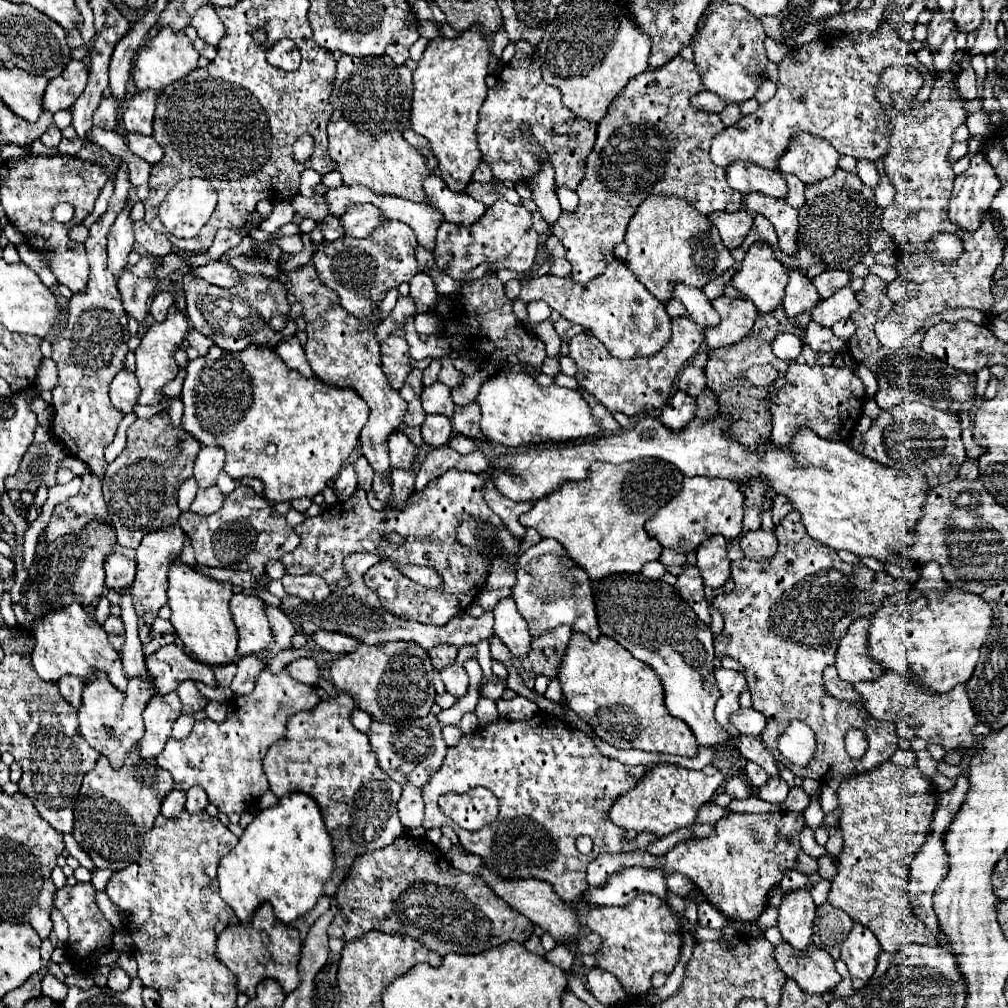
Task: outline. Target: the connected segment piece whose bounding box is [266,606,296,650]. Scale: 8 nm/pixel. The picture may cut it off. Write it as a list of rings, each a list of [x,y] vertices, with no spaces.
[[[266,606],[266,616],[268,616],[268,622],[270,622],[270,628],[272,628],[272,634],[274,634],[276,644],[282,650],[292,648],[292,638],[296,634],[296,630],[294,630],[292,622],[284,616],[284,612],[280,608]]]

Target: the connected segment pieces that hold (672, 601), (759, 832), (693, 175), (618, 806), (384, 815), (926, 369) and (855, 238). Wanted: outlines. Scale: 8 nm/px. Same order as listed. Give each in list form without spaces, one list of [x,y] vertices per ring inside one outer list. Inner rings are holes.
[[[612,574],[592,582],[592,594],[600,632],[612,636],[648,664],[664,686],[664,702],[670,716],[684,720],[700,746],[730,746],[726,730],[714,720],[714,704],[720,690],[714,678],[712,630],[678,596],[676,588],[662,580],[648,580],[642,574]]]
[[[779,812],[766,816],[728,814],[726,818],[716,822],[716,834],[676,844],[664,856],[652,856],[650,852],[600,854],[588,866],[588,884],[604,886],[608,876],[630,866],[664,870],[666,874],[680,872],[726,918],[720,942],[724,942],[724,946],[734,946],[738,942],[736,926],[744,922],[754,922],[762,914],[768,902],[768,892],[778,886],[786,868],[800,870],[806,876],[818,870],[818,862],[806,856],[800,846],[802,828],[804,814],[800,812]]]
[[[674,56],[664,66],[654,70],[648,68],[632,78],[622,94],[614,98],[608,114],[598,124],[598,140],[586,160],[586,176],[576,188],[580,204],[576,212],[562,212],[562,218],[558,218],[558,222],[550,228],[566,248],[566,258],[572,264],[572,280],[588,282],[604,272],[604,266],[614,260],[614,246],[624,240],[630,218],[650,194],[682,196],[706,216],[716,210],[736,212],[742,208],[744,196],[728,186],[724,168],[716,166],[708,156],[711,140],[724,128],[724,124],[718,114],[698,112],[690,106],[690,98],[702,90],[704,86],[694,62],[688,62],[682,56]]]
[[[660,762],[650,772],[646,772],[636,786],[632,786],[614,802],[610,810],[610,820],[626,830],[666,836],[682,826],[690,826],[700,806],[710,802],[722,784],[724,774],[714,766],[706,766],[702,770],[688,770],[678,764]]]
[[[338,692],[336,696],[322,700],[312,712],[298,712],[290,718],[288,728],[286,728],[286,736],[282,742],[276,742],[274,746],[270,746],[266,758],[264,758],[264,774],[268,776],[270,782],[270,790],[282,798],[288,792],[304,792],[310,794],[322,814],[324,814],[324,824],[332,836],[332,844],[334,844],[334,854],[336,854],[336,866],[332,872],[332,878],[328,880],[324,894],[326,896],[334,896],[338,884],[346,878],[354,858],[358,854],[364,852],[372,852],[378,848],[388,846],[390,842],[394,842],[404,826],[396,814],[396,802],[400,798],[400,784],[396,784],[392,778],[388,778],[388,774],[384,774],[384,770],[380,770],[376,756],[370,750],[370,742],[368,736],[360,730],[354,728],[352,724],[352,712],[356,710],[354,698],[350,694]]]
[[[870,274],[866,278],[864,288],[858,292],[860,310],[852,312],[852,316],[850,316],[850,320],[856,324],[856,332],[848,340],[848,352],[856,360],[856,364],[868,366],[872,370],[872,374],[876,376],[878,392],[874,396],[874,402],[882,410],[892,408],[902,402],[922,402],[936,410],[946,410],[946,412],[954,412],[954,414],[970,412],[974,406],[974,400],[976,400],[976,374],[960,372],[960,370],[940,362],[938,358],[924,354],[920,348],[920,342],[922,342],[924,330],[932,328],[935,323],[967,319],[982,326],[988,323],[987,316],[976,309],[957,308],[944,313],[944,310],[932,312],[930,316],[920,318],[920,316],[924,316],[926,308],[920,308],[920,304],[916,304],[916,300],[914,300],[916,296],[910,298],[908,302],[894,303],[886,294],[886,286],[888,284],[880,276]],[[884,314],[888,314],[888,316],[884,318]],[[874,326],[876,326],[876,334],[874,334]]]
[[[836,168],[832,178],[822,178],[812,186],[806,186],[806,204],[798,208],[800,230],[796,236],[796,254],[782,254],[778,246],[778,238],[770,221],[764,216],[756,215],[748,236],[742,242],[742,248],[748,250],[754,242],[766,242],[772,246],[774,256],[788,268],[806,270],[814,264],[824,264],[832,270],[848,270],[856,266],[864,254],[870,250],[870,244],[876,240],[882,230],[882,208],[874,200],[874,190],[868,188],[858,174]]]

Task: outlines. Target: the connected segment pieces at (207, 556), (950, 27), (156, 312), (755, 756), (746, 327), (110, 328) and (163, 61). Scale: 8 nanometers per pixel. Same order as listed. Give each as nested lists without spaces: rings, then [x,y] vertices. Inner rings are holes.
[[[238,486],[234,492],[224,496],[224,504],[216,514],[200,516],[194,512],[182,512],[178,522],[192,540],[198,564],[228,570],[246,570],[258,582],[254,592],[268,590],[268,576],[264,570],[266,562],[280,560],[286,552],[292,552],[300,544],[298,534],[290,528],[286,518],[268,502],[264,502],[250,486]]]
[[[936,10],[930,24],[928,24],[928,48],[934,50],[936,46],[940,46],[954,30],[956,30],[956,24],[954,20],[946,18],[948,14],[944,10]]]
[[[158,292],[158,294],[154,296],[154,300],[152,300],[150,312],[152,312],[152,316],[154,316],[156,322],[162,322],[162,320],[166,320],[166,314],[168,314],[168,310],[170,310],[172,306],[174,306],[172,294],[170,294],[170,292]]]
[[[738,736],[738,742],[740,742],[740,752],[744,758],[760,764],[768,776],[778,776],[780,770],[776,766],[776,760],[772,758],[772,754],[764,748],[760,736],[756,738],[750,738],[750,736]]]
[[[720,296],[712,300],[712,306],[720,314],[720,324],[706,328],[706,344],[710,350],[740,342],[752,330],[758,316],[756,306],[744,298]]]
[[[122,162],[116,180],[116,188],[110,198],[108,210],[90,226],[90,236],[84,242],[88,262],[90,262],[90,276],[88,286],[82,292],[76,292],[68,300],[66,308],[66,322],[58,328],[54,340],[52,340],[52,358],[58,364],[58,384],[52,390],[52,408],[54,408],[54,420],[52,420],[52,434],[64,442],[64,446],[82,460],[92,474],[98,478],[104,476],[106,462],[104,462],[104,450],[112,442],[116,428],[124,414],[116,410],[108,396],[108,386],[118,370],[124,368],[126,352],[128,352],[128,318],[122,308],[122,300],[116,288],[116,280],[112,278],[112,272],[106,266],[106,234],[112,226],[118,212],[128,202],[128,168]]]
[[[162,28],[156,38],[148,44],[142,44],[142,48],[136,54],[136,62],[132,68],[132,78],[138,90],[156,90],[162,92],[168,84],[184,78],[198,66],[200,54],[196,52],[192,40],[184,32],[174,32],[172,28]]]

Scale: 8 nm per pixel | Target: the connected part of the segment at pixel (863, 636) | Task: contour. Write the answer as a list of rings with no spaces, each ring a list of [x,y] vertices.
[[[874,614],[854,620],[846,636],[840,640],[834,666],[838,668],[838,676],[846,682],[856,684],[864,680],[876,680],[884,672],[878,662],[868,658],[868,626],[872,624],[872,616]]]

